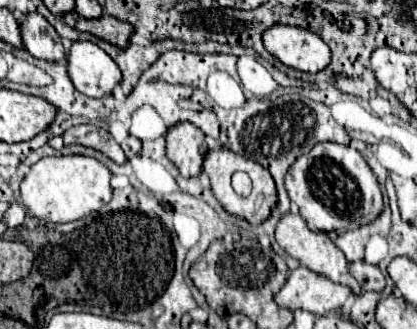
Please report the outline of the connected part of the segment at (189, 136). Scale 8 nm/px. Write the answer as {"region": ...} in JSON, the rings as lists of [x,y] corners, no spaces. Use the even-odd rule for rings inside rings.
{"region":[[[183,121],[167,131],[167,157],[177,165],[183,177],[195,177],[201,173],[205,153],[205,133],[193,123]]]}

